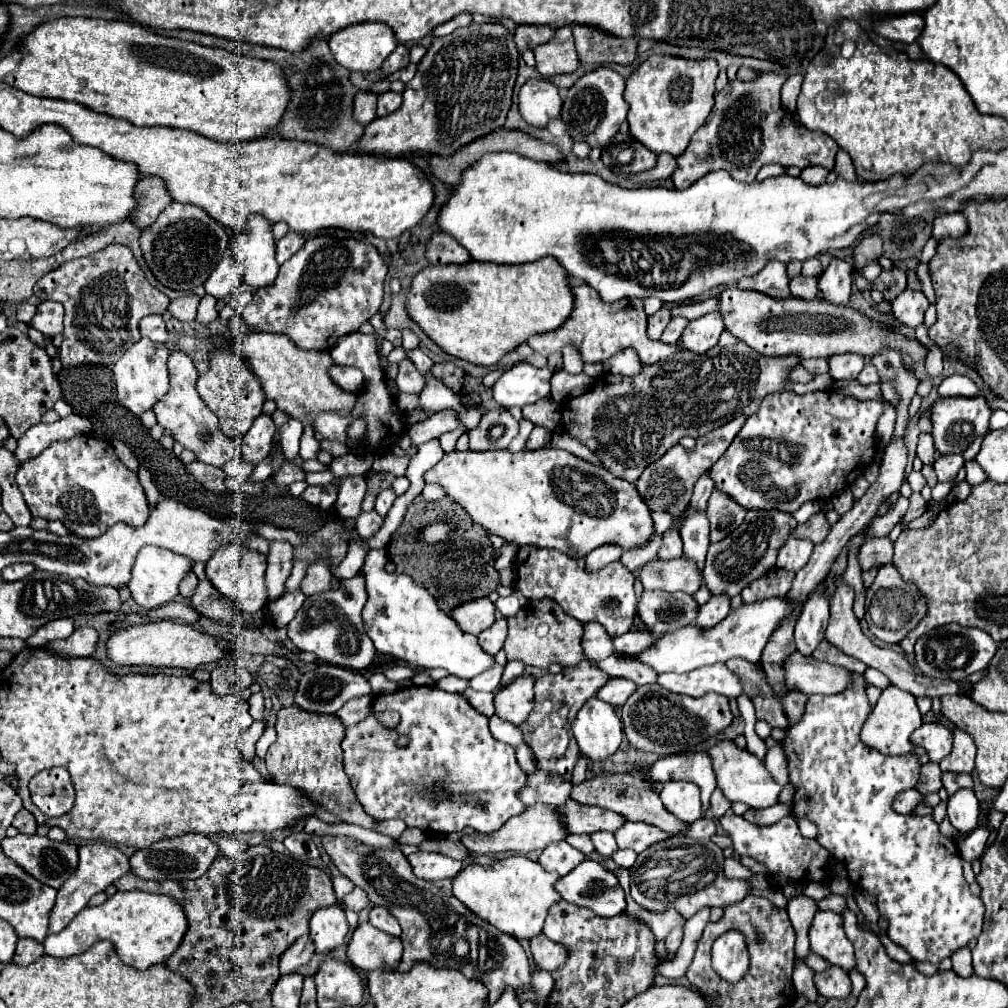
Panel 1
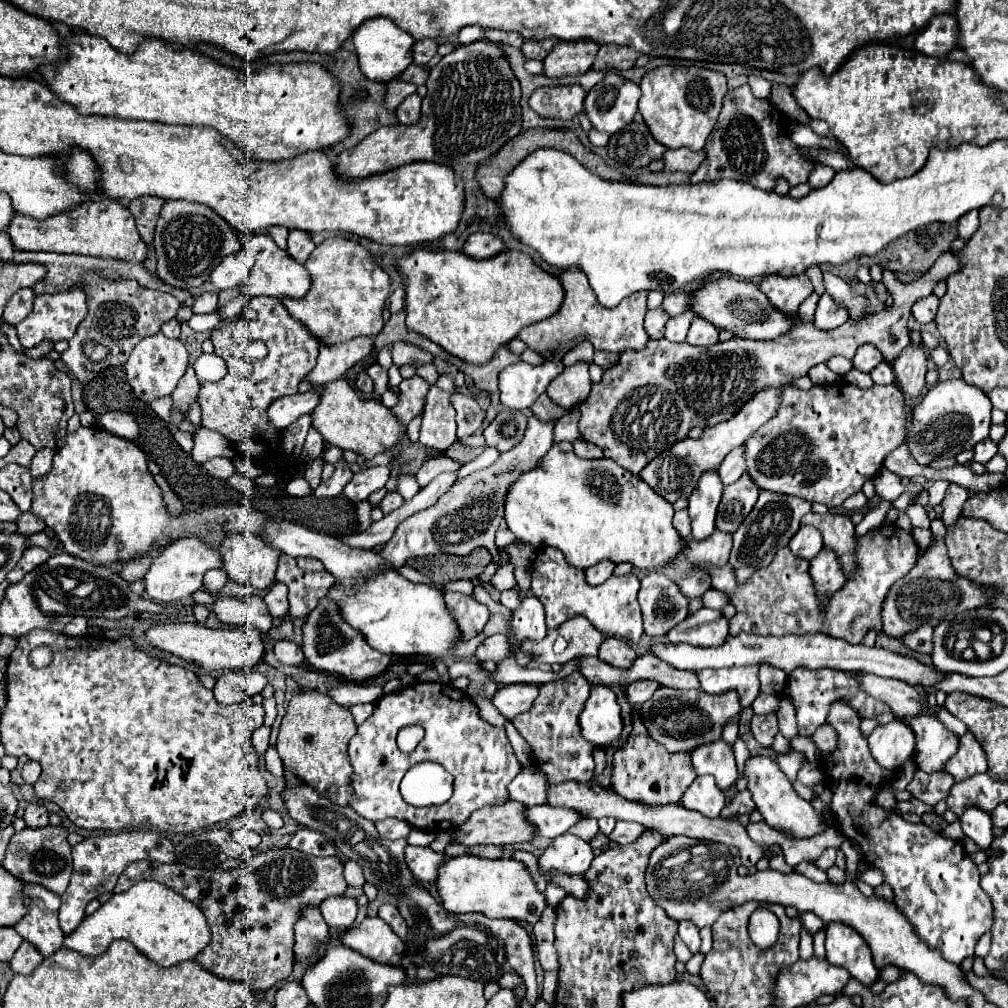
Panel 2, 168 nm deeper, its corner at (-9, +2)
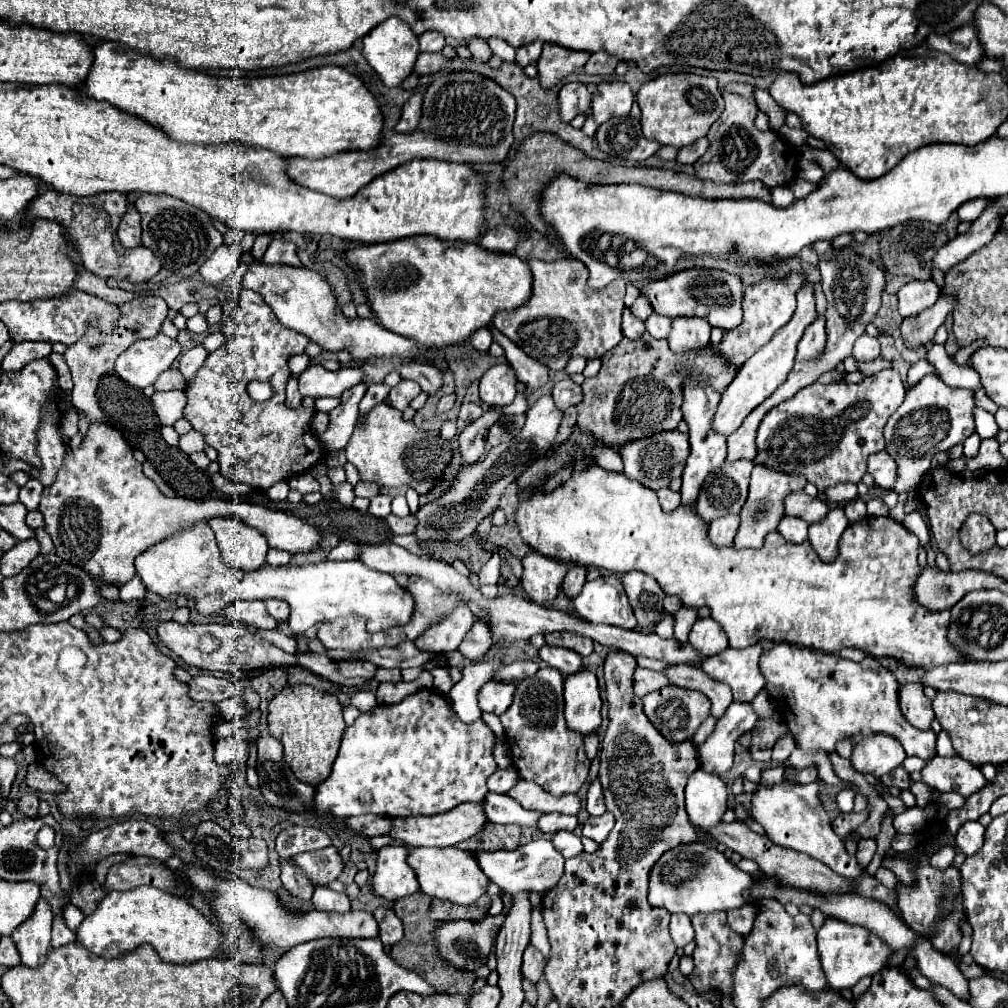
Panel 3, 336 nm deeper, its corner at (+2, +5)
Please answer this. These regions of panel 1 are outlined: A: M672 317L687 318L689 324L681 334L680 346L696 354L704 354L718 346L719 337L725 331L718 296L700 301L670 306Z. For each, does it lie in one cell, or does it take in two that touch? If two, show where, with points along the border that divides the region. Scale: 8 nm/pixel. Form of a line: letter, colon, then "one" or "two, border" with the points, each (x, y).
A: two, border (717, 312), (711, 311), (690, 321)

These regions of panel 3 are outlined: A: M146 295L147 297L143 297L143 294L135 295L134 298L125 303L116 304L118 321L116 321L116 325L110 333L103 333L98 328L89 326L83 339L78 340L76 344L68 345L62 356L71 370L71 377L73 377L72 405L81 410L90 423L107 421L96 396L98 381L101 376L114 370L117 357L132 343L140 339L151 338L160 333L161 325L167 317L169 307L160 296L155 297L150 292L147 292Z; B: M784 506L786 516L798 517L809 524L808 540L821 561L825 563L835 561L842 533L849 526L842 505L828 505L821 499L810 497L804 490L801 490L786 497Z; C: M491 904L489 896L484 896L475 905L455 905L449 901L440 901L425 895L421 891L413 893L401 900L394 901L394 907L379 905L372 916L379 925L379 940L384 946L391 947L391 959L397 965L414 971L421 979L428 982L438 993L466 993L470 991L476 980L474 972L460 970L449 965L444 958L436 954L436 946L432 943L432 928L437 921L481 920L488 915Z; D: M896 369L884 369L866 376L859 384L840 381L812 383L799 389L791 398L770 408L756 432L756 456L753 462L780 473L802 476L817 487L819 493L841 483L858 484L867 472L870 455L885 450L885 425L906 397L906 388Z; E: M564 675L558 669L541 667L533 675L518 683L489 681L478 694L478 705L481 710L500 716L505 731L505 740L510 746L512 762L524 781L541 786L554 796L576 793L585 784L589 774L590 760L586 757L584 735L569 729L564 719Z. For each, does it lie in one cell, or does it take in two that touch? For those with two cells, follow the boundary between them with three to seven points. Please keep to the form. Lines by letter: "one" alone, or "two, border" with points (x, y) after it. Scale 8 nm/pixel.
A: one
B: two, border (831, 505), (829, 511), (822, 519), (809, 524)
C: two, border (393, 908), (393, 912), (402, 925), (403, 935), (391, 947)
D: one
E: two, border (515, 683), (511, 703), (500, 716)

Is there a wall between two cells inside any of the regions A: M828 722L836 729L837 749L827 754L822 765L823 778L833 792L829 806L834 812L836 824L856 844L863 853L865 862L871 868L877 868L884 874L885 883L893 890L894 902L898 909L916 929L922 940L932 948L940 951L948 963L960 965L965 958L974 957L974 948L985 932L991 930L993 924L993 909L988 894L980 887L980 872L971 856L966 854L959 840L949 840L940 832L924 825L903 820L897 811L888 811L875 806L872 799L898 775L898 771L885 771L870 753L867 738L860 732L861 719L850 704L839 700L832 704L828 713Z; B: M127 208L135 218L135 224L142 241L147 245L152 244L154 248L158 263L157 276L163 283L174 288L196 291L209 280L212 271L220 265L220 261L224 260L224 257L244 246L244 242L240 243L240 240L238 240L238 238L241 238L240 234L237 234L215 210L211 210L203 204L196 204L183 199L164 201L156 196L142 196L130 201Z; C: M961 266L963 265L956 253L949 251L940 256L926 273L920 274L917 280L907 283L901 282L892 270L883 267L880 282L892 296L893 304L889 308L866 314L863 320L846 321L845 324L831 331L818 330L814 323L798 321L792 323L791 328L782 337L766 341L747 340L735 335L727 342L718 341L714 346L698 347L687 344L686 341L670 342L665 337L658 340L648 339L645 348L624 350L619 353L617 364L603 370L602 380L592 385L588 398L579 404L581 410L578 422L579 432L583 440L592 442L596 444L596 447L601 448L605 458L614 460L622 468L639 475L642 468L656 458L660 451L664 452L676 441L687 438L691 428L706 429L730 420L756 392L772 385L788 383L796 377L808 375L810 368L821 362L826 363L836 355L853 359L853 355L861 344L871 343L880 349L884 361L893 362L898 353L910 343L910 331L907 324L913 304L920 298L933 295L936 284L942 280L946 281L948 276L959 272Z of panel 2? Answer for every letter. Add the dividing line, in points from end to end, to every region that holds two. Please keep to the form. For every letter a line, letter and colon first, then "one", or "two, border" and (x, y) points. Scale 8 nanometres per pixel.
A: one
B: two, border (164, 201), (159, 210), (152, 243)
C: one

